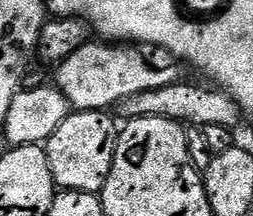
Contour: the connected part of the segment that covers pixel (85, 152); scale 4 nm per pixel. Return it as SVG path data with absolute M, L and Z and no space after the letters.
M100 109L83 113L71 112L70 116L64 119L64 123L60 123L60 127L56 127L56 131L52 131L52 135L44 142L48 155L48 167L54 176L54 184L59 190L71 189L101 194L104 183L108 183L108 175L112 171L112 159L116 159L120 132L120 125L117 125L110 116L109 112Z

